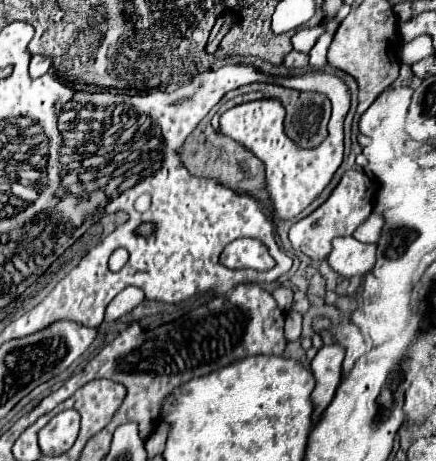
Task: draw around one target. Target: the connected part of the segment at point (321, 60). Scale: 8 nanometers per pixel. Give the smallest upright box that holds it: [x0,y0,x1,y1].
[309,29,335,69]

